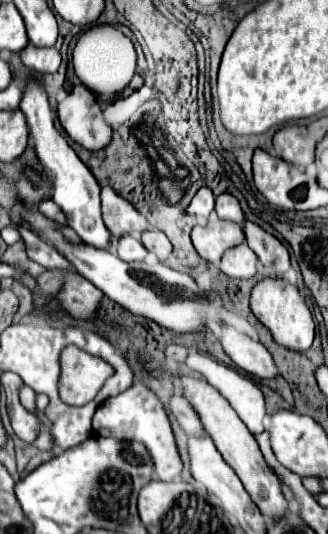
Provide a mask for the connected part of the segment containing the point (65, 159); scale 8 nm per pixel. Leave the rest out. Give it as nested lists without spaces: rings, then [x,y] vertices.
[[[31,81],[25,89],[25,97],[21,101],[21,111],[27,119],[29,137],[33,139],[33,147],[37,153],[37,159],[41,161],[47,179],[53,185],[51,199],[61,207],[61,211],[67,217],[67,225],[81,237],[83,243],[113,251],[111,235],[101,219],[101,201],[99,201],[99,183],[95,181],[93,173],[85,167],[85,163],[77,157],[77,153],[69,147],[69,143],[61,137],[61,133],[53,125],[53,111],[49,107],[47,95],[39,89],[39,83]]]

